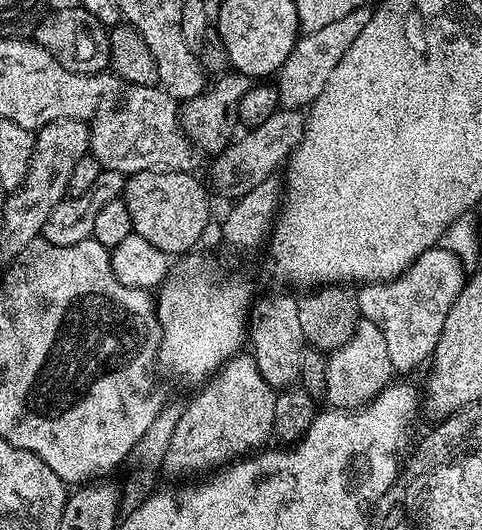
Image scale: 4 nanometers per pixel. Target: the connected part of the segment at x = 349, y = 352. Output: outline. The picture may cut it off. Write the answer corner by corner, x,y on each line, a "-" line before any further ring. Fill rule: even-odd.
361,319
354,327
350,339
342,347
327,354
324,397
334,409
359,409
366,401
379,395
393,380
394,370
386,348
386,338
374,323

